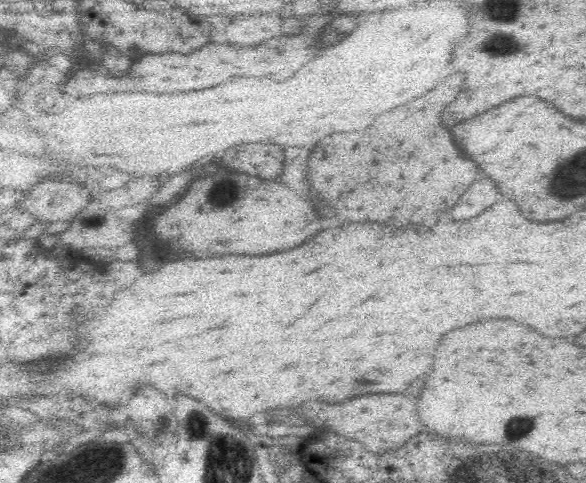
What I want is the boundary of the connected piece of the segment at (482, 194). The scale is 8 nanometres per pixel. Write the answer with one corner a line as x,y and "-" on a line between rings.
477,180
459,198
459,202
453,206
453,210
449,212
449,216
453,220
475,218
481,212
485,212
485,208
493,206
495,202
499,202
499,196
501,194
499,194
499,190
497,190
497,186
495,186
493,180

